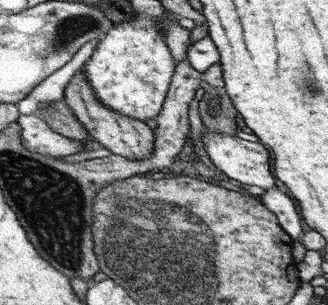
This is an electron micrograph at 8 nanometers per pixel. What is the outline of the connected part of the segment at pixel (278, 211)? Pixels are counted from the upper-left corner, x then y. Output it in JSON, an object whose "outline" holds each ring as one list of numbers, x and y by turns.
{"outline":[[276,184,271,189,265,189,265,192,260,195,260,199,261,204,275,215,283,232,289,235,292,242,297,241,299,234,302,232,301,219,297,215,297,209,295,209,296,205,293,203,293,199,283,194,276,187]]}

